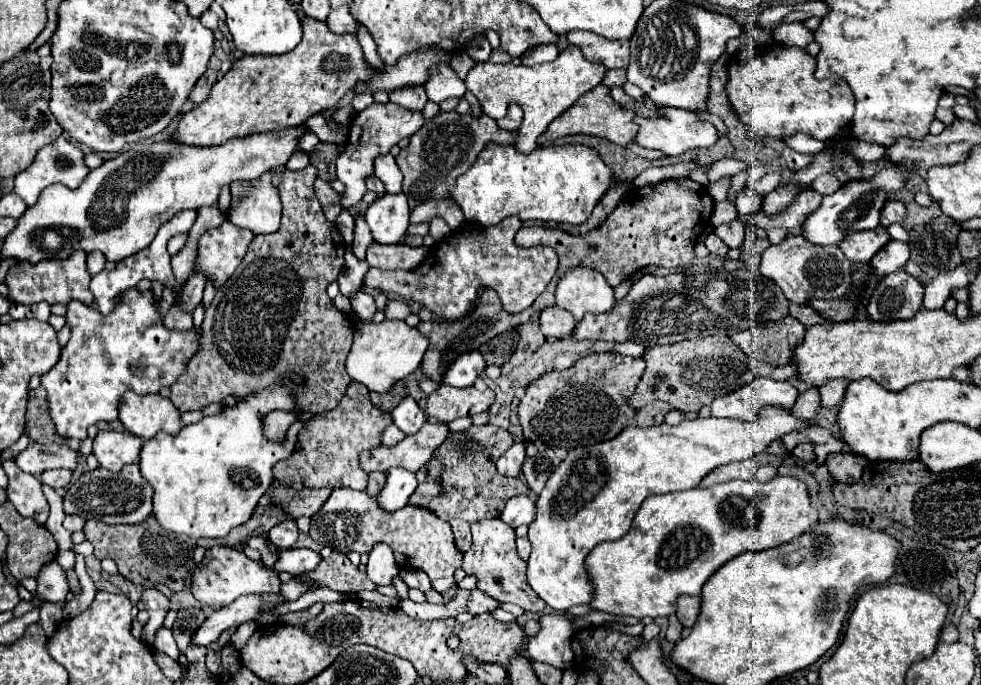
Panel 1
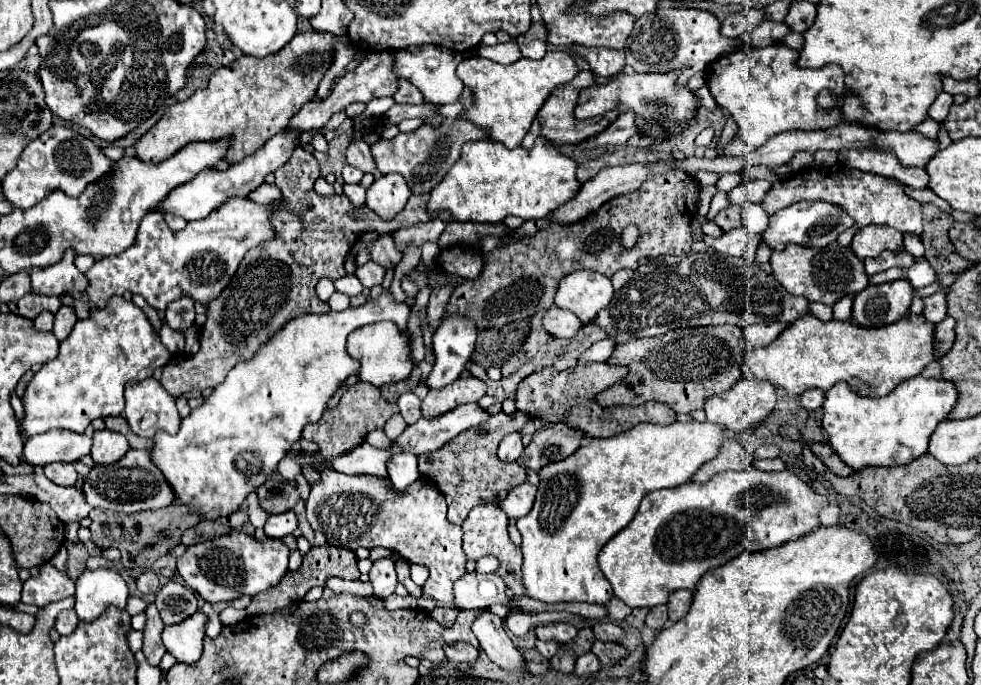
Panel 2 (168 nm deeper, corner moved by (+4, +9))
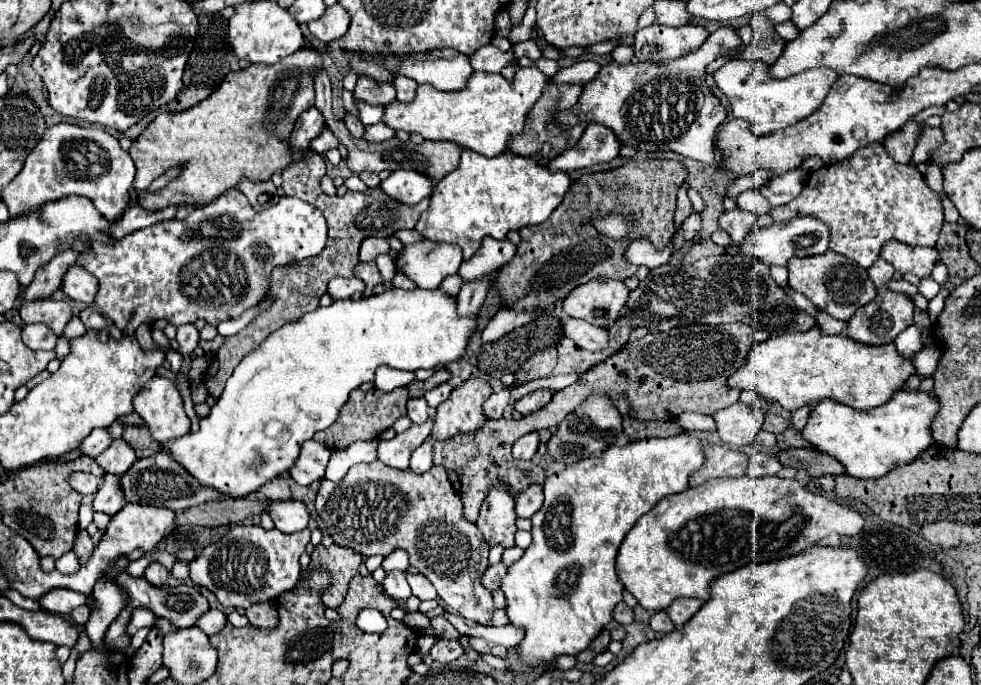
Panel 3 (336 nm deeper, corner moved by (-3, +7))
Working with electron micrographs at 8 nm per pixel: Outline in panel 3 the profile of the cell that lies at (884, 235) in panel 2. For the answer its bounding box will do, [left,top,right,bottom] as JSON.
[880,241,940,277]

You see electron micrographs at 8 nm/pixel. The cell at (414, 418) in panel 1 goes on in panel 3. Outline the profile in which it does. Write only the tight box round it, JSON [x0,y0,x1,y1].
[406,397,428,423]

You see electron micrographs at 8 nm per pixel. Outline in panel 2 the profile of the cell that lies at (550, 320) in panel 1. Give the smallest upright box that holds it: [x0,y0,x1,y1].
[543,305,581,337]

